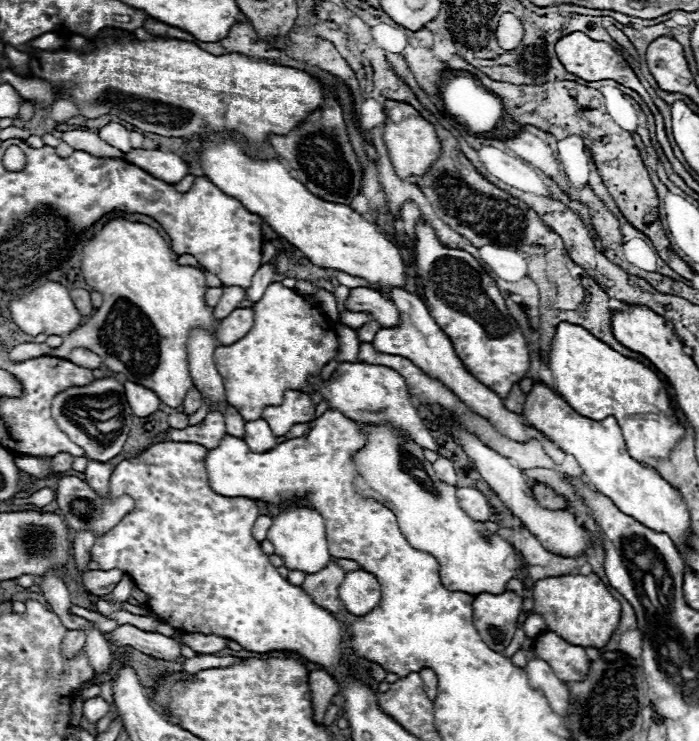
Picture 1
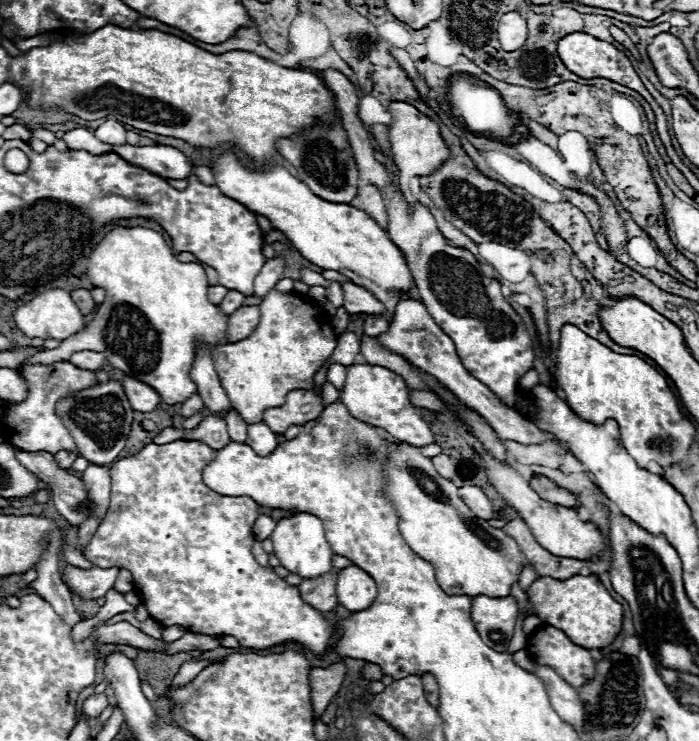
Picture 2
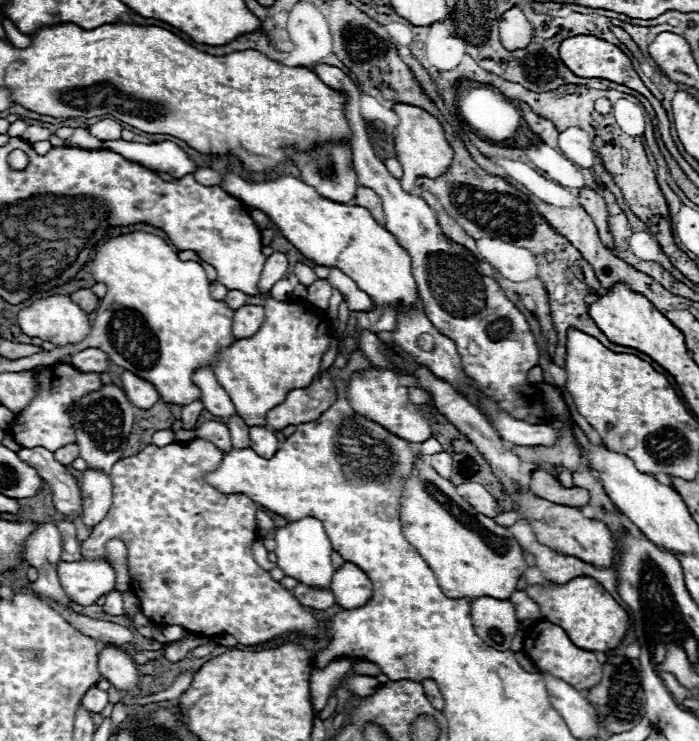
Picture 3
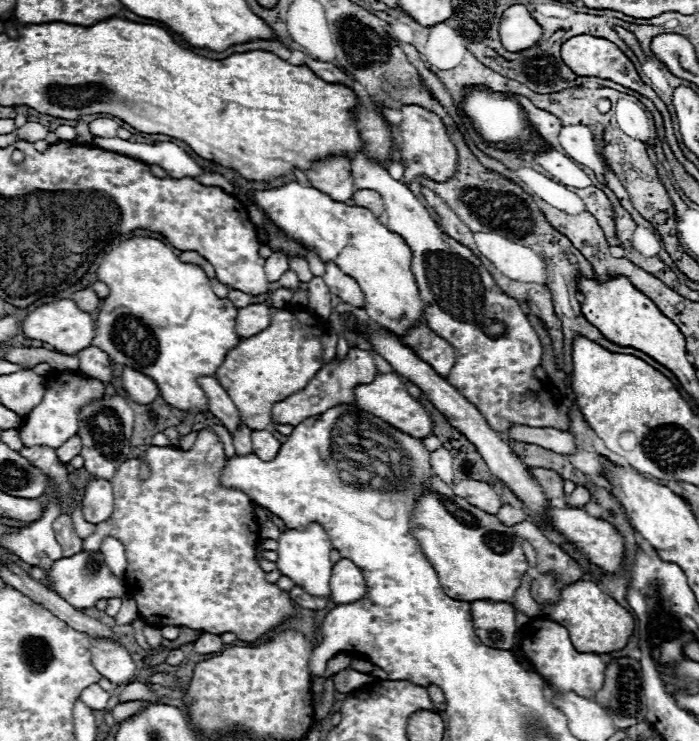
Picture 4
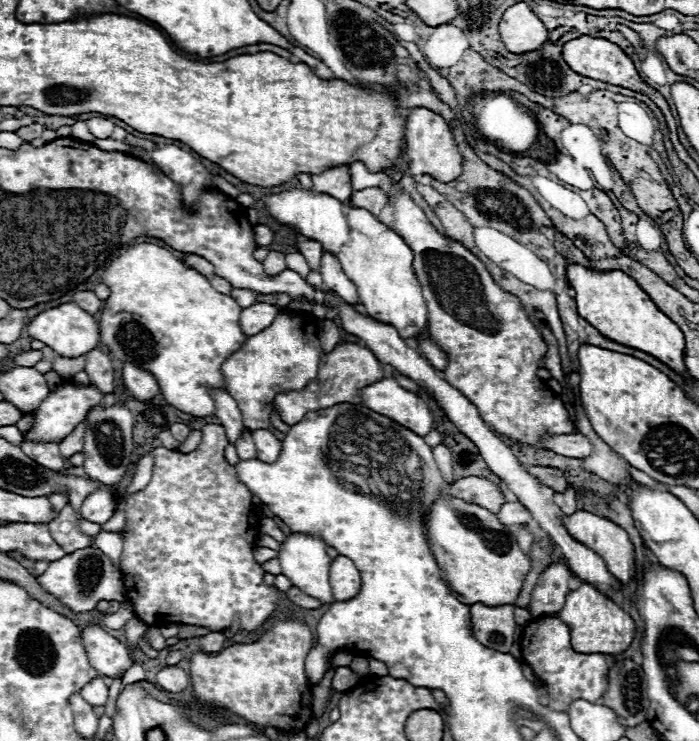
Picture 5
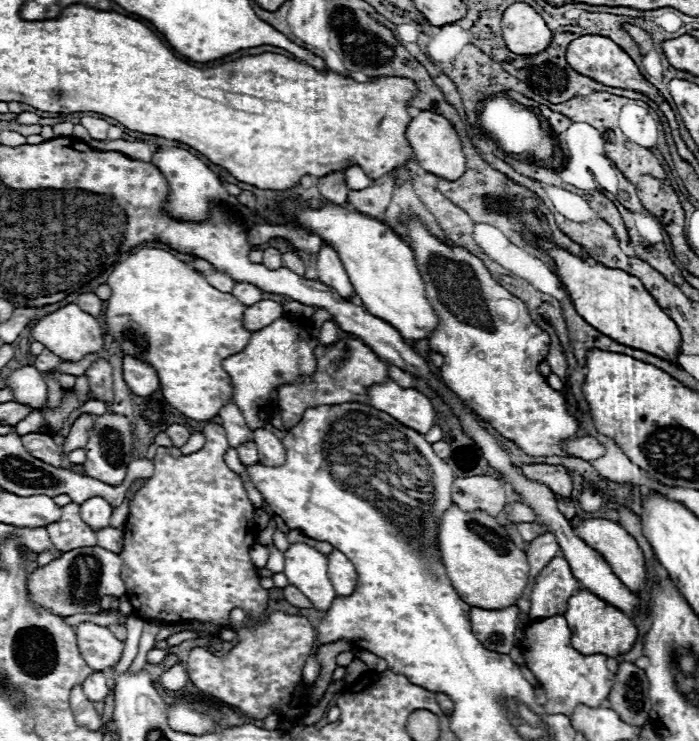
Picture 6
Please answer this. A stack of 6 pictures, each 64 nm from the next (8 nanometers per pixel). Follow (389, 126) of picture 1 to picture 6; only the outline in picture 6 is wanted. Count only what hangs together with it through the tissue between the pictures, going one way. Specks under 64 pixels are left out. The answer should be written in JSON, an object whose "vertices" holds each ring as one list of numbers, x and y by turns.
{"vertices":[[420,110,408,124,406,128,406,138,412,146,412,160,416,164,416,168,420,170,426,170,430,174,436,174,438,178,444,178,444,180,456,180,464,174,466,170,466,158,462,154,462,144,460,144,460,138,456,134,456,130,452,128,452,124,440,116,440,114,434,114,430,110]]}

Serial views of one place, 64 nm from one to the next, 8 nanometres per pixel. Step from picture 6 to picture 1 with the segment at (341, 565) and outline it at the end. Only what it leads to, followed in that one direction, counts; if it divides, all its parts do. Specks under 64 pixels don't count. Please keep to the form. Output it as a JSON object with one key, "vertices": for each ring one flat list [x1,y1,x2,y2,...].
{"vertices":[[356,570,348,572,340,584,340,600,348,612,364,616,380,604,380,584,374,574]]}

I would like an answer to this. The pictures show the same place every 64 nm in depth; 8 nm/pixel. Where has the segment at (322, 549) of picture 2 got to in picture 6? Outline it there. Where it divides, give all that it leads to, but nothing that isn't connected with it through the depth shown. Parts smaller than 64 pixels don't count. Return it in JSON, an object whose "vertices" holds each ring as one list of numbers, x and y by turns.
{"vertices":[[304,542,290,544,284,552,284,574,292,586,314,602,316,610,328,610,334,602,336,592,328,580,328,558,314,546]]}

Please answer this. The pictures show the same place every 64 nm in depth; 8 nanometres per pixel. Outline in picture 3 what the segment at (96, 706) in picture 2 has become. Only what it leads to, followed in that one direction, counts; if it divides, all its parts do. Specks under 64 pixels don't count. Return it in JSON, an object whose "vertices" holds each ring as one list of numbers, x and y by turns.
{"vertices":[[90,688,90,690,84,694,84,698,82,698,82,706,84,706,88,712,94,712,94,714,102,712,102,708,104,708,106,704,108,704,108,694,102,692,102,690,98,690,98,688]]}

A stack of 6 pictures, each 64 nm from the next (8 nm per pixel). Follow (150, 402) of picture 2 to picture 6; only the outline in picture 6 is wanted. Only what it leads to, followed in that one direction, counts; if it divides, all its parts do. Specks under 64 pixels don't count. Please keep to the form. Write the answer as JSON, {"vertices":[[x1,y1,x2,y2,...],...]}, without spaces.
{"vertices":[[132,356,124,358,124,382,128,384,132,394,142,398,154,394,160,388,158,374,154,372,154,368]]}

